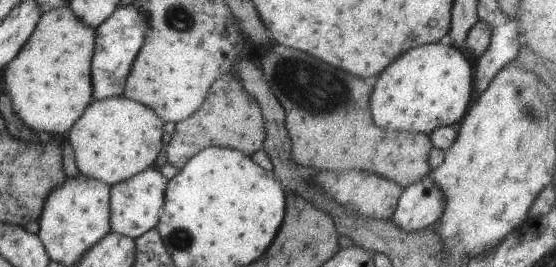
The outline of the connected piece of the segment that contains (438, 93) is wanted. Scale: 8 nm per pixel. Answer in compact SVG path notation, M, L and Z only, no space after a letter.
M448 41L428 43L404 52L388 64L370 94L372 120L386 130L432 132L436 126L458 125L469 107L473 92L470 63Z

